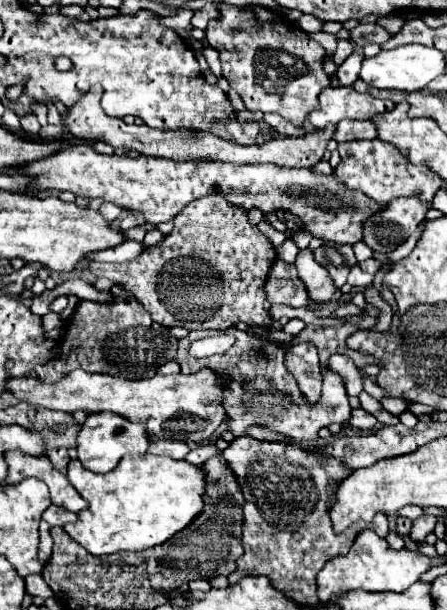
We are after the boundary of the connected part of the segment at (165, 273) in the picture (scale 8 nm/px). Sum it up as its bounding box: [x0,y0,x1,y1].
[90,195,276,331]

